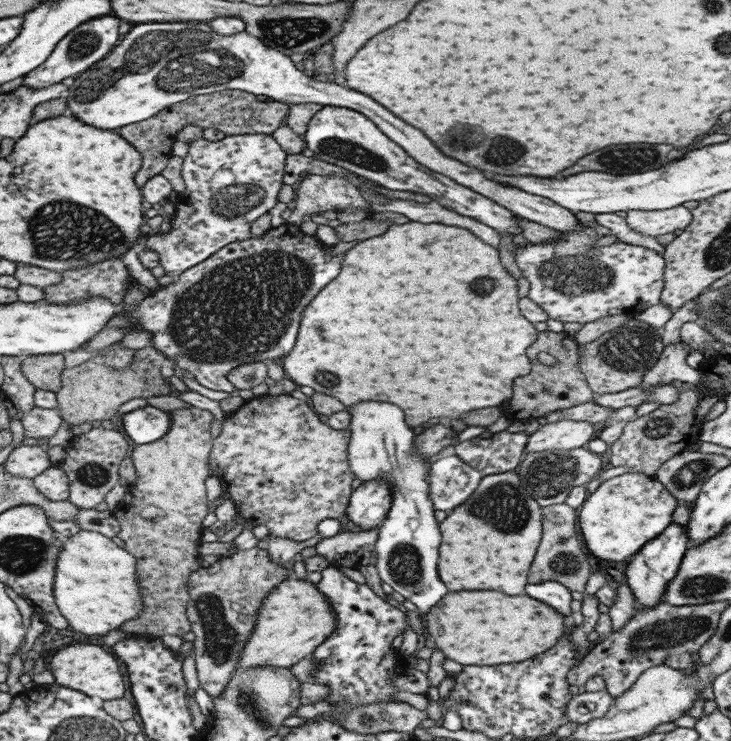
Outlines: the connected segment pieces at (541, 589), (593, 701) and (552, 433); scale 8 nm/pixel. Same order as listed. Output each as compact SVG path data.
M545 580L545 582L539 582L539 584L527 584L525 594L531 596L531 598L537 598L537 600L543 600L558 614L564 616L566 621L569 619L570 604L572 603L570 591L559 581Z
M606 688L597 692L580 691L565 703L565 717L568 722L584 724L603 716L611 703L612 698Z
M565 419L539 425L533 433L527 436L523 456L537 451L585 447L589 440L597 437L598 433L589 421Z

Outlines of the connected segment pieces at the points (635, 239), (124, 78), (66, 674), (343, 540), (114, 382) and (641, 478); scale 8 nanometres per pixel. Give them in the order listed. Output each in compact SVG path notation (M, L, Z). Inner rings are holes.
M599 213L594 214L595 222L599 226L605 226L609 229L610 234L617 237L617 242L624 244L638 245L639 247L647 247L650 250L663 254L665 247L657 243L656 238L644 236L643 234L629 228L627 221L624 218L615 215L614 213Z
M171 22L171 24L131 24L130 29L126 34L121 36L120 40L97 62L91 64L87 70L83 70L81 74L74 77L71 86L68 88L68 95L64 98L67 115L71 114L73 118L77 118L87 126L101 130L114 131L122 128L127 124L133 122L139 123L146 120L149 116L157 114L159 110L172 106L185 100L187 97L193 95L204 95L219 92L225 89L242 90L255 96L266 96L267 100L279 100L279 103L287 104L289 106L295 104L315 104L321 106L331 106L337 108L349 108L363 114L366 118L371 120L372 124L377 124L379 131L397 142L401 149L405 151L415 162L422 165L424 168L431 170L433 173L445 176L453 180L456 184L461 184L465 188L470 188L473 192L497 202L499 206L511 210L513 214L521 218L527 219L531 222L543 225L547 228L557 231L571 231L571 229L579 229L581 224L574 216L574 213L568 211L566 208L555 204L551 200L542 196L537 196L533 193L523 192L513 186L505 186L499 184L495 180L489 180L483 176L483 172L469 168L453 158L443 156L431 142L429 138L425 138L417 128L401 122L399 118L395 118L391 112L387 112L383 106L379 106L377 102L373 102L369 96L363 96L355 90L347 88L344 84L339 85L333 83L329 78L326 81L319 81L314 79L313 75L305 75L303 71L298 70L288 56L285 56L269 46L265 46L261 40L255 36L249 36L245 30L235 32L231 36L223 36L211 30L211 26L207 22Z
M93 644L69 645L51 658L50 667L53 682L87 696L98 696L104 701L123 698L125 694L125 680L119 670L119 662L106 648L93 646Z
M357 526L352 529L345 527L343 532L325 538L323 537L314 547L317 555L327 559L331 567L348 566L353 570L365 564L375 564L375 539L377 526L369 530L361 530Z
M148 344L146 347L135 349L133 361L121 369L97 363L95 360L86 360L72 368L64 368L60 374L61 385L55 393L58 413L63 422L69 425L77 426L83 422L94 424L101 420L109 420L116 414L119 406L131 398L167 396L169 386L163 382L159 373L164 364L165 356Z
M637 472L624 473L619 476L609 478L605 481L601 481L596 490L593 493L588 494L587 498L585 499L585 502L581 504L581 508L578 507L579 511L577 512L577 522L579 522L579 534L581 534L580 537L582 538L583 543L585 544L585 548L589 550L589 556L591 557L591 559L594 557L597 558L597 561L628 561L628 559L630 559L639 550L639 548L643 546L643 544L645 544L649 540L653 540L653 538L663 532L664 528L667 528L667 526L669 526L669 523L671 523L673 510L675 510L677 504L677 500L675 500L675 498L671 496L670 492L667 492L667 488L663 488L663 484L661 484L661 482L659 482L657 479L645 476L645 474Z

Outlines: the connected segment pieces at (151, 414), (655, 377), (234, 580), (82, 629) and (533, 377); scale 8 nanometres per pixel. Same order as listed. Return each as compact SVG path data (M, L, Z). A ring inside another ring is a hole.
M150 405L124 413L121 417L123 432L132 444L149 444L159 440L169 428L169 411Z
M683 341L662 346L657 360L651 365L647 373L643 374L639 388L650 390L652 386L670 384L672 380L692 384L697 389L707 389L707 379L685 364L685 356L690 347Z
M257 546L217 558L208 567L197 568L189 574L186 616L190 632L195 635L191 644L196 677L205 694L215 698L225 690L225 684L235 671L243 644L253 629L255 614L263 598L271 588L287 578L293 578L292 570L273 563L267 556L267 550Z
M79 529L75 534L61 539L61 550L55 562L52 594L58 612L68 625L73 631L87 636L103 637L107 632L118 630L126 623L136 620L143 611L140 584L135 575L135 558L115 545L110 538L89 530Z
M541 331L537 339L527 348L527 358L530 371L525 376L518 377L513 384L513 396L504 404L504 416L512 420L513 416L519 418L537 418L547 412L571 408L584 402L589 402L595 394L587 387L586 380L579 372L577 366L579 349L576 347L574 337L569 333ZM539 352L547 352L556 358L554 365L543 365L537 360Z

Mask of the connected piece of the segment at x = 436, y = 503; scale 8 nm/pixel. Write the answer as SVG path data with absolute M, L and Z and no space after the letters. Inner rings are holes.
M458 456L435 460L429 466L427 483L434 510L451 511L474 493L483 474Z

